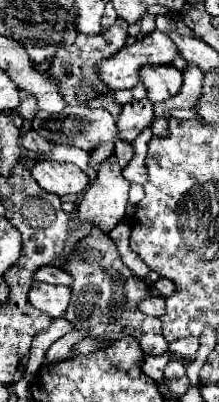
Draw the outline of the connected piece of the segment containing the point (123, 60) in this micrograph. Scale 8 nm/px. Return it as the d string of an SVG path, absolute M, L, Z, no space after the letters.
M154 31L134 45L126 45L114 57L98 65L100 79L114 91L132 89L140 83L140 69L144 65L170 65L178 57L178 47L166 33Z

